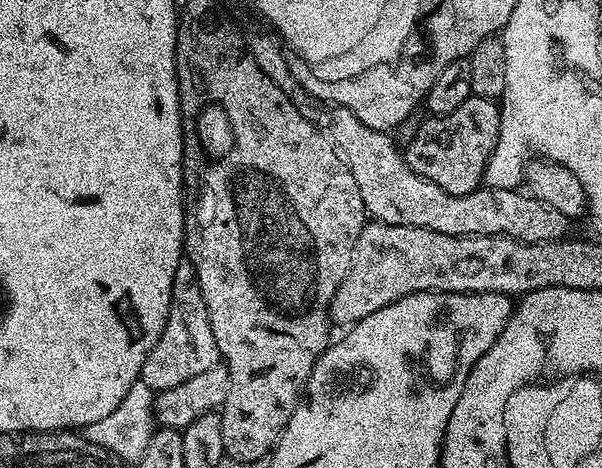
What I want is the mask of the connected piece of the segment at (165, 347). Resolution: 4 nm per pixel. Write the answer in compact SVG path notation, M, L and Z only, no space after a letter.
M191 261L180 262L171 289L167 323L157 344L149 352L141 375L143 382L155 392L177 388L177 384L185 384L185 380L193 380L193 376L201 376L201 372L209 372L209 368L220 365L221 360L215 356L216 341L211 339L203 302L200 302L199 292L195 289L197 283L199 277Z

